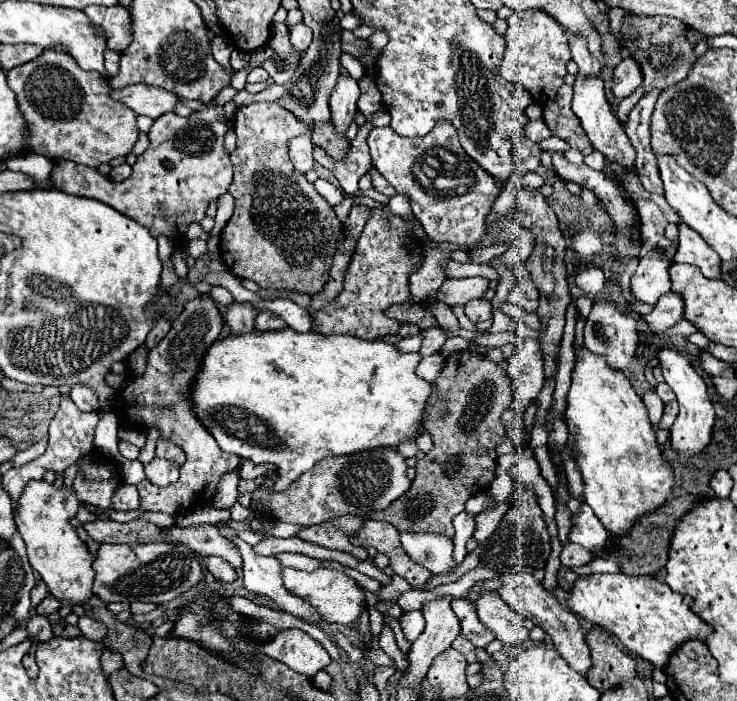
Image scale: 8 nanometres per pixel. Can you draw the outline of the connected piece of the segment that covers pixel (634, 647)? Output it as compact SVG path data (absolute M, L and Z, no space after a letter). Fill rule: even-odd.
M590 574L582 576L568 598L568 608L584 616L590 622L596 622L610 632L614 632L624 648L632 654L648 660L656 670L664 670L670 664L670 658L682 642L700 638L706 642L710 636L710 626L690 610L690 596L678 594L666 586L660 578L648 576L626 576L626 574Z

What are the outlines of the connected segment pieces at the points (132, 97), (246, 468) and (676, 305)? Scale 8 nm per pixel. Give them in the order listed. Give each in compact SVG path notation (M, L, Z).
M130 84L112 90L112 98L124 102L136 114L144 114L150 118L158 118L166 112L174 112L174 108L180 104L180 98L174 92L146 84Z
M244 460L242 468L240 468L240 478L244 478L244 480L248 480L248 478L258 478L258 476L262 476L268 468L270 468L268 464L260 464L260 466L258 466L258 464L250 462L250 460Z
M672 290L662 294L662 298L656 302L656 308L646 314L646 320L650 324L652 332L662 332L684 320L682 314L682 296L674 294Z

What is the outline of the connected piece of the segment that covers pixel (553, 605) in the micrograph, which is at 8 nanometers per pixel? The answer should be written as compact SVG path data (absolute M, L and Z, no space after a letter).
M526 572L500 574L498 580L502 584L500 598L512 610L516 610L522 618L530 618L530 620L534 620L536 626L544 628L548 632L548 636L552 638L552 642L556 644L556 650L560 652L560 656L570 664L570 668L574 668L576 672L580 672L582 676L586 676L590 672L592 658L590 658L590 648L586 646L584 632L582 632L582 626L580 626L578 618L570 610L562 608L560 602L550 592L546 592L546 588L542 586L542 582L538 582L532 574L526 574Z

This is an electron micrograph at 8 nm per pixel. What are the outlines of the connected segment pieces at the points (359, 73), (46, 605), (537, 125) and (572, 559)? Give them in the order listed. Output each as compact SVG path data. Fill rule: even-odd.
M342 54L340 64L348 70L348 74L350 74L354 80L362 80L362 76L364 76L364 66L362 66L362 62L358 62L356 58L352 58L352 56L348 56L348 54Z
M48 596L48 598L44 598L40 604L38 604L38 608L36 608L36 612L40 614L40 616L44 616L44 618L48 618L50 614L54 614L54 612L58 612L58 608L60 608L60 602L56 600L56 598L52 598L52 596Z
M538 120L538 122L528 122L526 128L524 128L524 134L526 134L532 142L540 142L540 140L552 136L552 132L548 130L548 126L546 126L542 120Z
M566 544L564 550L562 550L560 560L562 560L562 564L568 566L568 568L580 568L580 566L590 564L590 562L594 560L594 554L578 548L576 544Z

